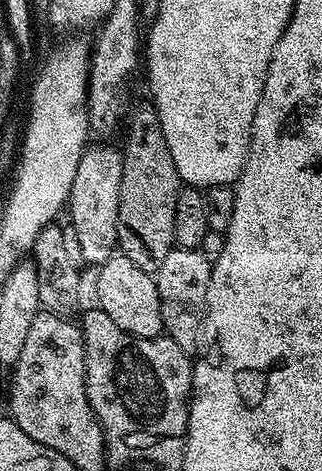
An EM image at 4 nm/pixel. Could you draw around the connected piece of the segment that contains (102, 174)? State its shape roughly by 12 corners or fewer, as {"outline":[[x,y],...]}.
{"outline":[[89,144],[66,206],[82,262],[118,246],[124,154]]}

